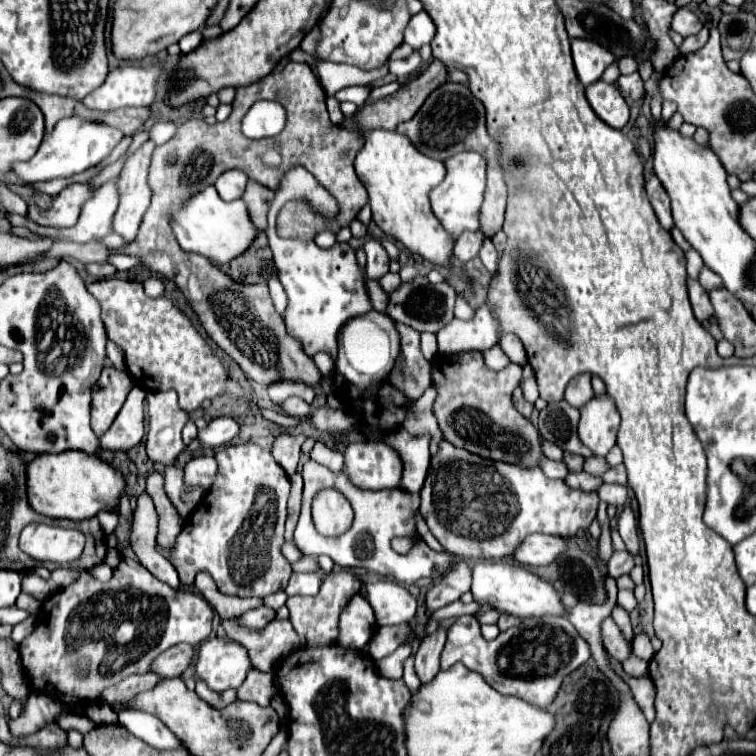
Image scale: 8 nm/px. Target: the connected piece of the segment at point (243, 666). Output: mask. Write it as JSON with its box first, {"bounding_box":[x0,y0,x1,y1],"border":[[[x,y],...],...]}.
{"bounding_box":[196,638,252,690],"border":[[[208,638],[196,654],[196,676],[212,690],[238,688],[252,668],[248,650],[236,640]]]}

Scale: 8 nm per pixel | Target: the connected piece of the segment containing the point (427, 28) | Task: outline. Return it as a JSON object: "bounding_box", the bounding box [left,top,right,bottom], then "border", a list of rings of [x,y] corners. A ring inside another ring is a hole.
{"bounding_box":[404,12,436,50],"border":[[[420,12],[420,14],[412,16],[412,20],[408,22],[408,26],[404,30],[404,42],[410,44],[414,50],[418,50],[420,46],[430,44],[434,34],[436,34],[436,26],[434,26],[432,18],[426,12]]]}

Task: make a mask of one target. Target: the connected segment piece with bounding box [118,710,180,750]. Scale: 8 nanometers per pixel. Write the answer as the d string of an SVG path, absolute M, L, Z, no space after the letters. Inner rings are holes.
M122 710L118 714L118 722L124 728L128 728L136 738L144 740L146 744L154 748L170 750L170 748L180 746L178 738L170 732L170 728L164 726L164 722L156 718L154 714L140 712L140 710Z

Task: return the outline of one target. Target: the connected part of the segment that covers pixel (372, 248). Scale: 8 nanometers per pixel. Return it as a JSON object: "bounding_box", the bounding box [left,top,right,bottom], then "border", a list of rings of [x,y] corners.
{"bounding_box":[364,240,388,280],"border":[[[368,240],[364,244],[364,250],[366,250],[366,256],[368,256],[368,264],[366,264],[366,276],[370,280],[380,280],[386,272],[388,272],[388,254],[386,250],[382,248],[382,244],[378,240]]]}

